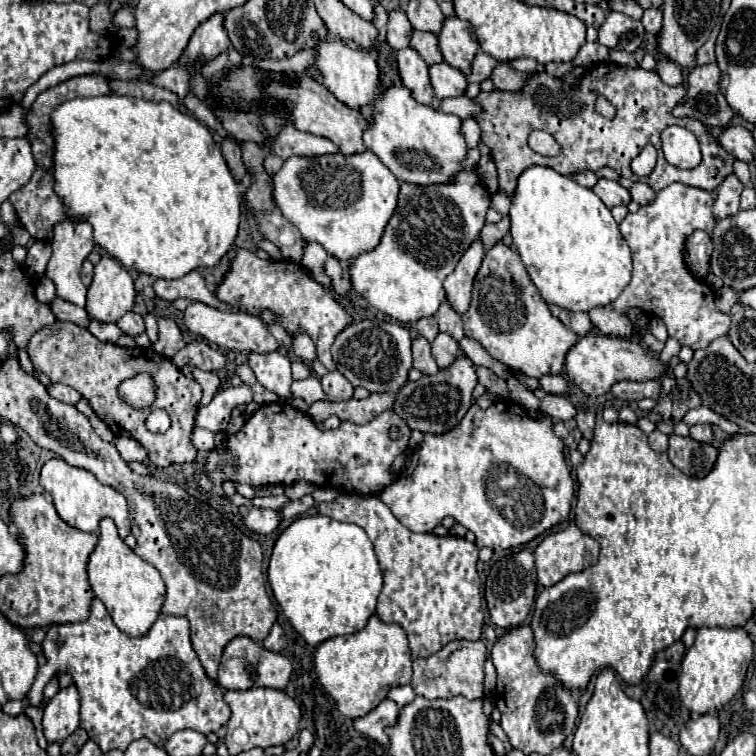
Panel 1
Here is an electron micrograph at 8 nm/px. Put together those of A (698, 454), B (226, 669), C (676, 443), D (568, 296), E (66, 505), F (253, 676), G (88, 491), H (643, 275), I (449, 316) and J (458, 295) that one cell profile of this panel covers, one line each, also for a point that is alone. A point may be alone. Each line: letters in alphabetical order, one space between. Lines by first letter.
A C
B F
D
E G
H
I
J

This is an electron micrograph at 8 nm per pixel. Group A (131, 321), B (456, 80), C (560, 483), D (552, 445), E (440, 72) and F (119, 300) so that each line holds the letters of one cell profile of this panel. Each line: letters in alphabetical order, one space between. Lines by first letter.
A
B E
C D
F

